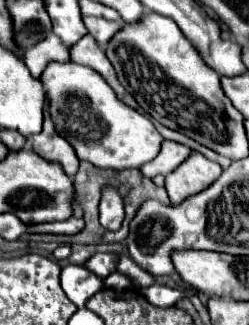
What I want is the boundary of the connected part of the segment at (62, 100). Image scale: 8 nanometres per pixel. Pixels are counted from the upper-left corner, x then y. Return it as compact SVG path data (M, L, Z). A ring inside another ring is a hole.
M50 62L40 74L40 82L46 90L48 112L56 132L72 144L80 160L88 160L100 168L126 170L140 168L160 152L164 138L154 124L118 100L112 88L108 88L106 80L92 68L76 62Z

